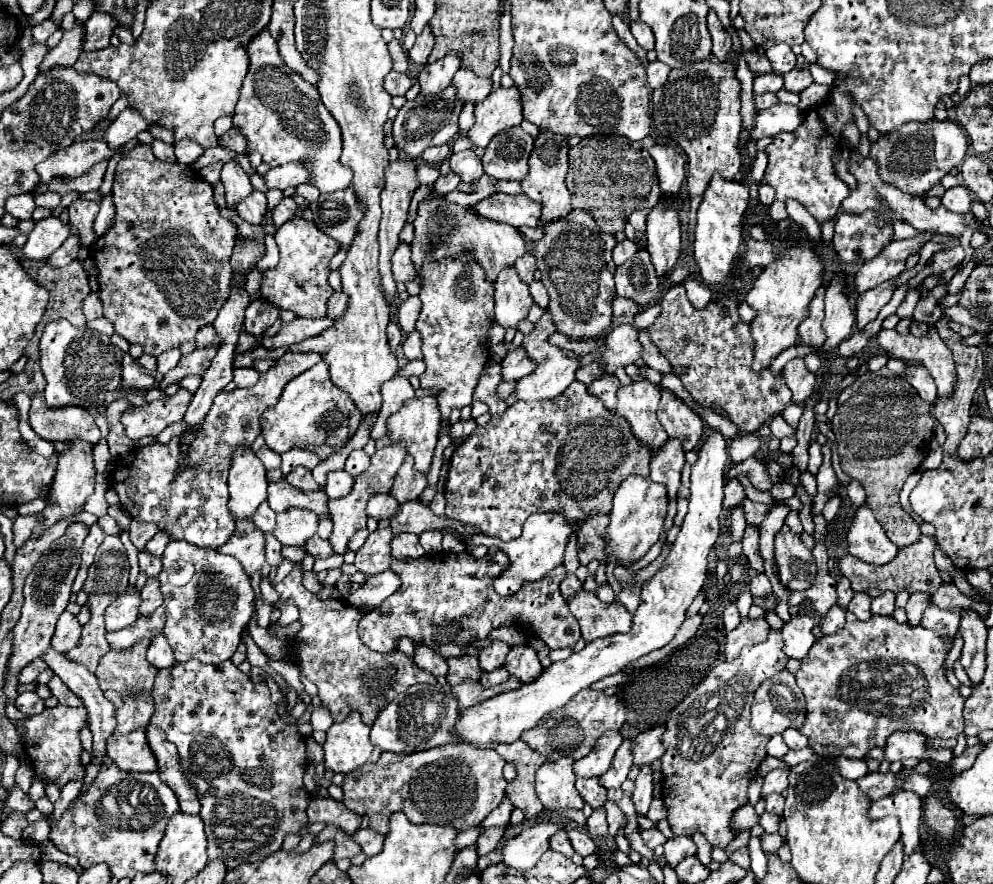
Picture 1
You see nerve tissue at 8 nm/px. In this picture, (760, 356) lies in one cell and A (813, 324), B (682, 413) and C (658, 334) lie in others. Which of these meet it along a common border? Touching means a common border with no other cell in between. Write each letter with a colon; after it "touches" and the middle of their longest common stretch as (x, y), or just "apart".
A: touches (807, 310)
B: apart
C: touches (753, 352)

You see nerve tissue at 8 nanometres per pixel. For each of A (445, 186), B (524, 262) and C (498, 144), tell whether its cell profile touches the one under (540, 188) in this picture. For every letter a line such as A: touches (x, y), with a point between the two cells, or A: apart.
A: apart
B: apart
C: touches (527, 160)

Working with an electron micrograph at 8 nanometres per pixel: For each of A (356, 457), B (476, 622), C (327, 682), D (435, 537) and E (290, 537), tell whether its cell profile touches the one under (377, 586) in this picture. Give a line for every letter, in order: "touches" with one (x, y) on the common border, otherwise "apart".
A: apart
B: touches (392, 592)
C: touches (357, 606)
D: apart
E: apart

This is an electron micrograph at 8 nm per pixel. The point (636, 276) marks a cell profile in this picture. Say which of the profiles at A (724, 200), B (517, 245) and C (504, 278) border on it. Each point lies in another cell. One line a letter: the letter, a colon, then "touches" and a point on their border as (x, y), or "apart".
A: apart
B: apart
C: apart

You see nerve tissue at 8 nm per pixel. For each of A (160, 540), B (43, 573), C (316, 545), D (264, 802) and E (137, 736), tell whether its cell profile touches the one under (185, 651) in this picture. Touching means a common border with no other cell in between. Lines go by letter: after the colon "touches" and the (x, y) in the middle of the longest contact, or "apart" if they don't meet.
A: touches (165, 547)
B: apart
C: apart
D: touches (203, 662)
E: apart

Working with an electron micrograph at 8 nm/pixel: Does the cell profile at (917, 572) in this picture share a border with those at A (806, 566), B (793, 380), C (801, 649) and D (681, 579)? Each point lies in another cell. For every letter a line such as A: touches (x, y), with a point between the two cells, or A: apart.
A: apart
B: apart
C: apart
D: apart

